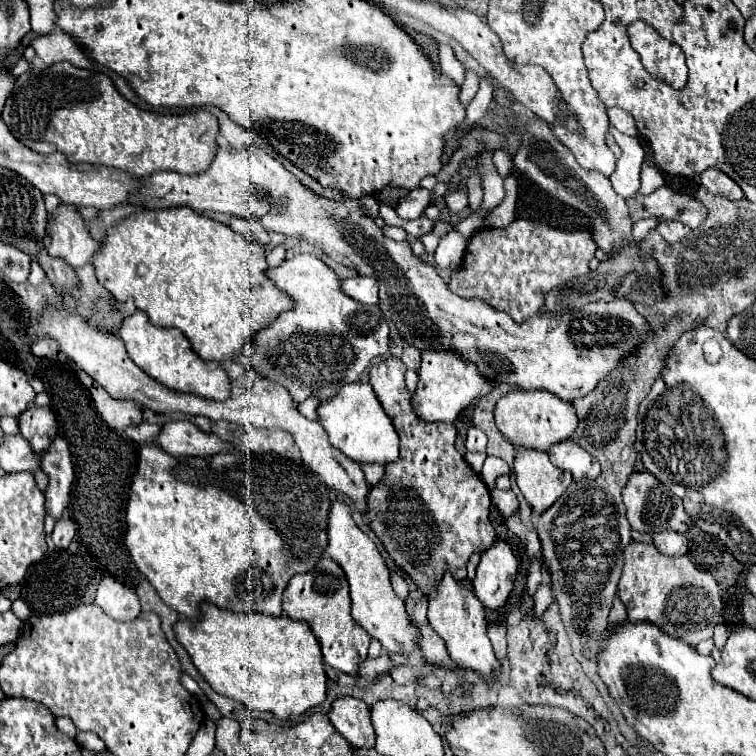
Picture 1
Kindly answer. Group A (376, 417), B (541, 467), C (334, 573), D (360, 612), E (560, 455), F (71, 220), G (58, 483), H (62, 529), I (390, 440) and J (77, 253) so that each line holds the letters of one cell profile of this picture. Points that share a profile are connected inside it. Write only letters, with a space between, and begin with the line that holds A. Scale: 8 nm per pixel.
A I
B
C
D
E
F J
G
H

